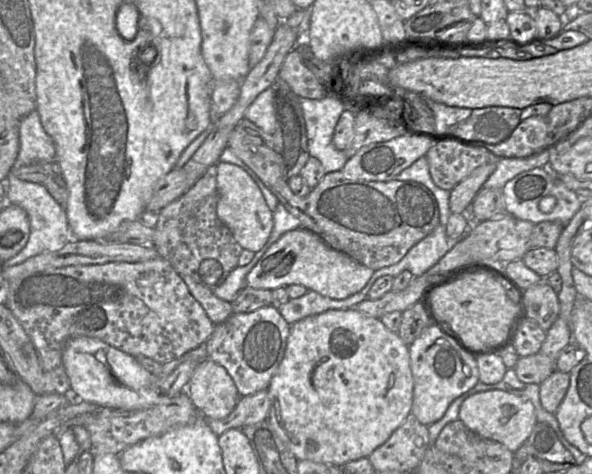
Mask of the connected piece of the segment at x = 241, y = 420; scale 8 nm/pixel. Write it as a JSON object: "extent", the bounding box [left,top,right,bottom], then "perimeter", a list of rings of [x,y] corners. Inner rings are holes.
{"extent":[206,389,270,436],"perimeter":[[[267,389],[240,397],[233,411],[224,419],[206,419],[213,432],[220,436],[229,429],[242,429],[268,417],[270,398]]]}

